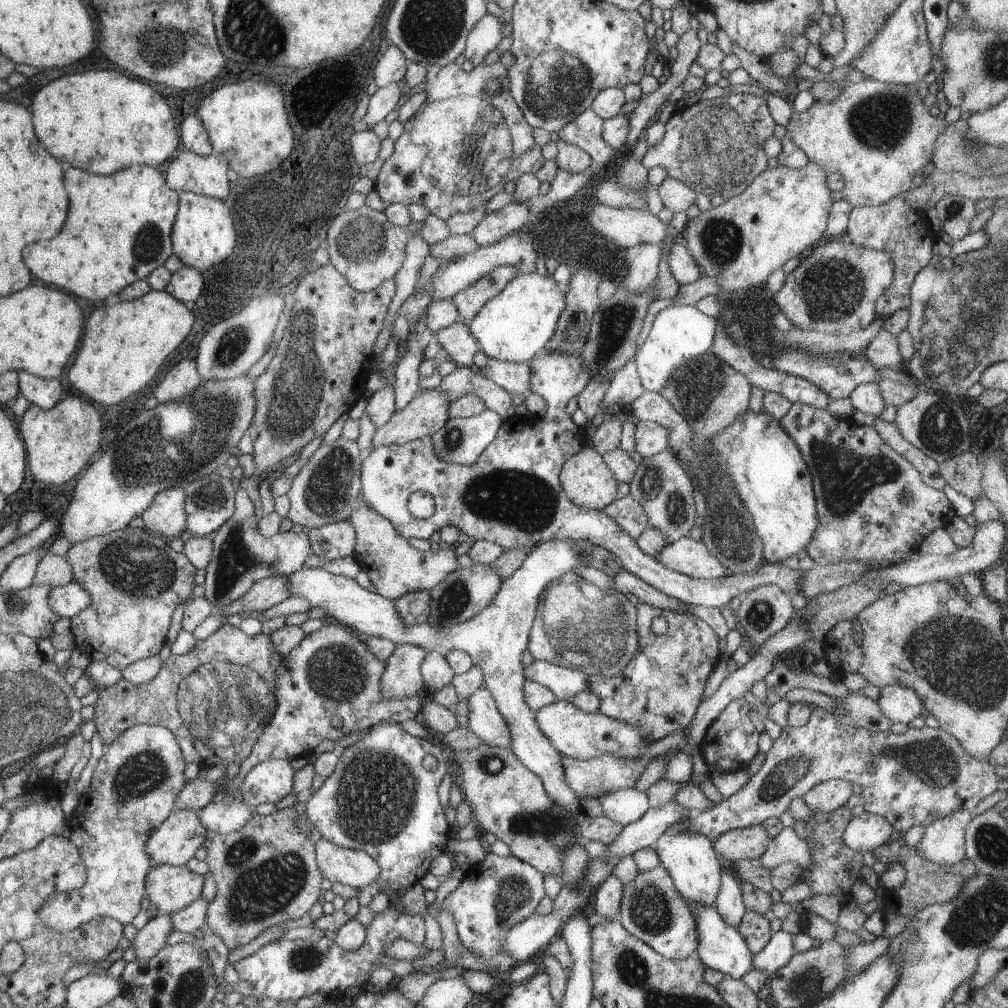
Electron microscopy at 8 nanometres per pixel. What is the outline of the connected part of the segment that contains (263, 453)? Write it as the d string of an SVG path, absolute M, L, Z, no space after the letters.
M330 264L304 276L294 292L294 305L289 317L288 330L283 332L276 354L265 372L255 380L256 418L248 430L254 443L254 456L249 460L250 473L258 486L281 463L298 454L306 444L323 436L342 414L348 414L364 397L372 362L374 344L384 328L384 321L392 314L392 302L397 290L395 278L384 281L378 289L367 293L354 290L348 281Z

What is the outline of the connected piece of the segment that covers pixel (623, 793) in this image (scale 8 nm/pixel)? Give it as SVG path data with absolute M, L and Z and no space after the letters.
M636 789L612 790L598 800L603 815L624 827L637 822L651 808L645 792Z

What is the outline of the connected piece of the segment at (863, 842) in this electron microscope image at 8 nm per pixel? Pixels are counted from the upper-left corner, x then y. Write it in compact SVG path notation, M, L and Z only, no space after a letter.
M865 812L848 822L843 842L851 850L864 854L873 852L895 836L892 826L882 816Z

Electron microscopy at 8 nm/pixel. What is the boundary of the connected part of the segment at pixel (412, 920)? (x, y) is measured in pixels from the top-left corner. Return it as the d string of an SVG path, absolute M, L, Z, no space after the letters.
M386 908L382 912L376 912L376 916L372 916L372 922L365 928L365 942L358 950L348 951L337 946L332 940L326 937L318 941L312 940L280 940L274 941L262 946L258 952L234 962L232 965L240 980L250 982L254 985L255 994L258 998L273 998L280 1002L292 1000L299 1001L305 996L312 994L327 994L332 1000L343 998L346 990L352 986L365 987L374 970L377 969L378 958L384 956L386 948L392 946L396 940L406 940L414 944L423 944L426 941L426 923L420 915L401 914L398 910L390 910Z

